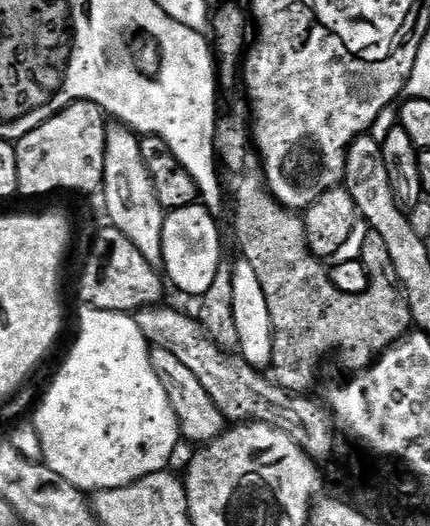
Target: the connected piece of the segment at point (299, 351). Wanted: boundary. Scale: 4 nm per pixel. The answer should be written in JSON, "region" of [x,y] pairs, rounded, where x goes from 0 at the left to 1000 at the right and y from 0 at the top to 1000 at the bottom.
{"region":[[[567,202],[551,203],[544,211],[533,211],[512,221],[505,228],[505,251],[500,253],[500,276],[505,278],[505,300],[509,304],[509,325],[519,335],[519,356],[528,365],[528,378],[542,384],[542,435],[551,443],[551,466],[560,473],[567,498],[584,504],[584,511],[593,511],[593,519],[602,527],[602,542],[612,542],[612,565],[621,565],[621,587],[630,593],[630,618],[635,620],[635,694],[633,711],[640,715],[640,726],[679,747],[709,743],[728,728],[728,719],[737,713],[737,696],[747,690],[747,681],[763,671],[772,660],[793,660],[793,690],[812,703],[812,709],[847,705],[858,692],[874,684],[877,677],[900,660],[933,646],[942,637],[953,635],[960,622],[960,605],[956,603],[956,587],[942,570],[942,559],[933,555],[933,536],[919,519],[919,504],[909,496],[909,481],[900,481],[900,464],[891,460],[891,451],[860,443],[851,452],[849,479],[844,498],[853,519],[858,521],[858,546],[844,557],[798,557],[788,549],[779,549],[779,542],[765,525],[765,508],[744,492],[735,492],[723,481],[723,473],[714,466],[714,443],[709,441],[709,418],[698,407],[677,405],[670,394],[660,394],[656,386],[640,376],[626,356],[616,350],[616,321],[607,308],[607,297],[598,293],[598,283],[588,276],[588,253],[584,247],[584,219]]]}

